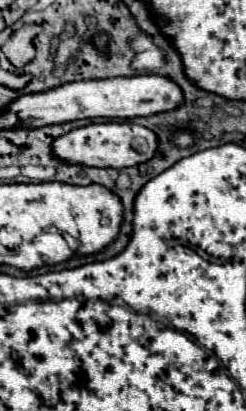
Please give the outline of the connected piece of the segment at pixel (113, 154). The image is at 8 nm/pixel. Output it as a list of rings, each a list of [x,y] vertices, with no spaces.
[[[110,122],[110,124],[90,124],[60,136],[52,144],[54,154],[68,164],[86,164],[96,168],[128,168],[148,162],[158,148],[158,136],[132,122]]]

